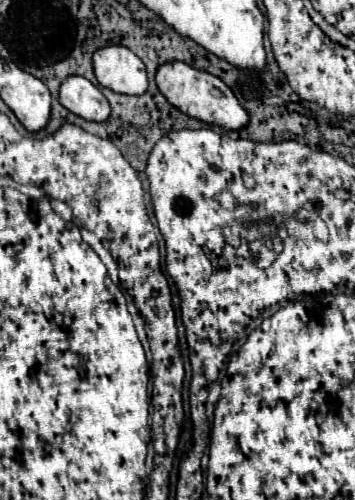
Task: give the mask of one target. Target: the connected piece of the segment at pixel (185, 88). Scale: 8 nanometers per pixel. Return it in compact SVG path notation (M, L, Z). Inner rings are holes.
M168 62L158 68L156 84L172 106L176 106L178 110L182 110L184 114L188 114L196 120L216 124L226 130L240 130L250 122L248 112L240 106L234 92L220 78L216 78L204 70L196 70L184 62ZM210 90L222 90L222 96L212 96Z

